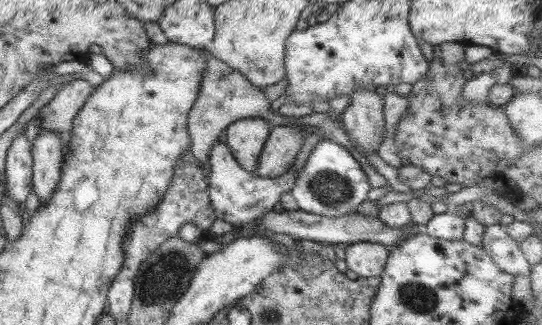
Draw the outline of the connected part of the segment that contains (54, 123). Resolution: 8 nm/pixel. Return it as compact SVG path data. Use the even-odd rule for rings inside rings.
M77 77L74 81L63 83L55 97L38 114L43 119L40 129L57 132L64 143L65 153L70 146L73 120L93 91L95 89L87 81Z

